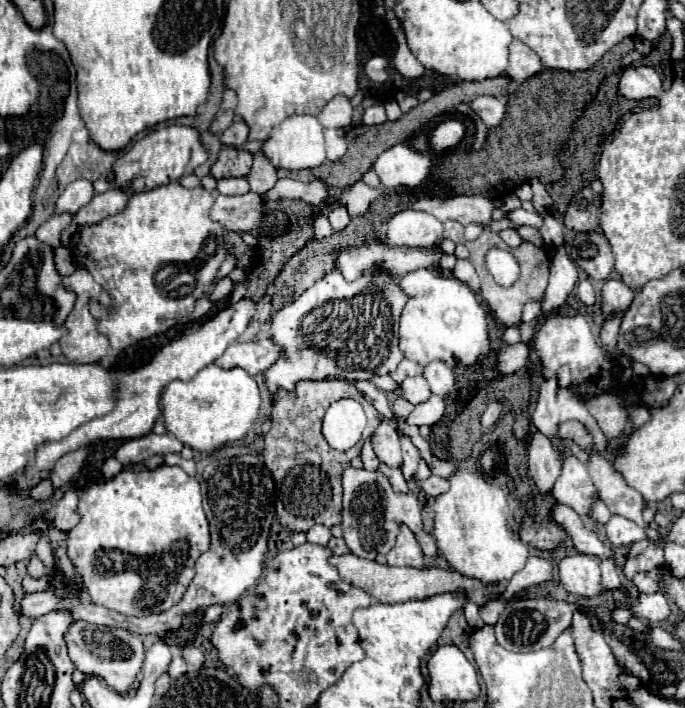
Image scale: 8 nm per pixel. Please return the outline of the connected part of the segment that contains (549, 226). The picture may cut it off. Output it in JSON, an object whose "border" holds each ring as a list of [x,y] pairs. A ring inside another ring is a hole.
{"border":[[[543,214],[543,216],[545,216],[545,224],[543,224],[543,228],[539,232],[543,236],[543,242],[549,248],[555,248],[555,246],[559,246],[563,242],[563,228],[551,214]]]}

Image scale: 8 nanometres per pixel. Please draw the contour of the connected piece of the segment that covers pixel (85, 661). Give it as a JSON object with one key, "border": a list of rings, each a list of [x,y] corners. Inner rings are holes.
{"border":[[[75,620],[67,628],[63,638],[75,668],[79,668],[85,676],[103,678],[117,692],[127,692],[127,688],[133,684],[145,660],[145,648],[141,638],[123,628],[101,628],[97,624]]]}

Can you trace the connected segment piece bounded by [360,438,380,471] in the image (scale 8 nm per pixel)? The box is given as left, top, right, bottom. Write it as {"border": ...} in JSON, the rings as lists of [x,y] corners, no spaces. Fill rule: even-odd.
{"border":[[[368,438],[364,443],[360,456],[363,467],[369,471],[377,470],[380,463],[371,445],[371,438]]]}

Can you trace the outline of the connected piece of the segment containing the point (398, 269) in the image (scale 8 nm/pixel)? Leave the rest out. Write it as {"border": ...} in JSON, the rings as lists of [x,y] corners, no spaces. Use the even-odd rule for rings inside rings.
{"border":[[[375,244],[371,248],[363,246],[355,250],[345,250],[337,258],[337,268],[341,268],[347,280],[355,280],[361,272],[369,268],[385,268],[393,276],[405,276],[413,270],[431,266],[435,260],[439,260],[441,254],[441,248],[433,254],[427,254],[421,248],[391,248],[387,244]]]}

